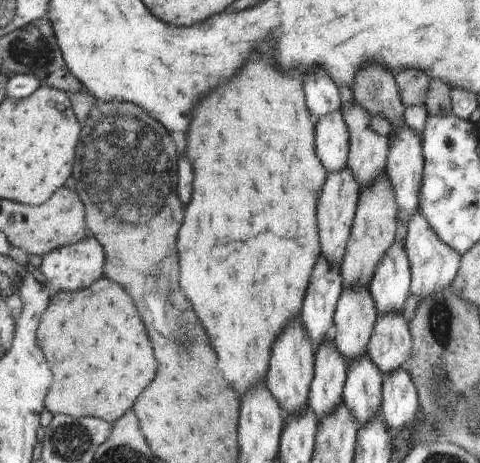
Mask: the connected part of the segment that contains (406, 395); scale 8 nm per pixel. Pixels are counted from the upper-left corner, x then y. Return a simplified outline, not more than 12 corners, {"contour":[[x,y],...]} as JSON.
{"contour":[[406,367],[384,375],[380,410],[392,431],[414,422],[420,398]]}

